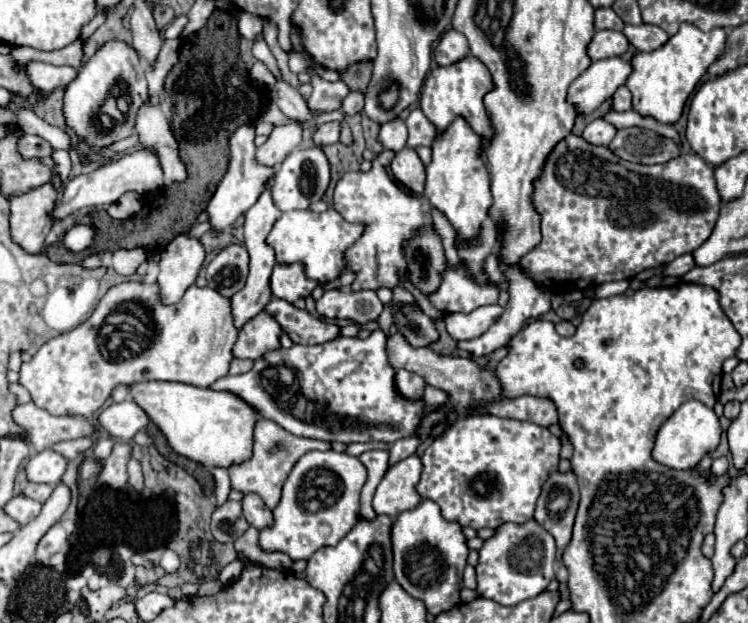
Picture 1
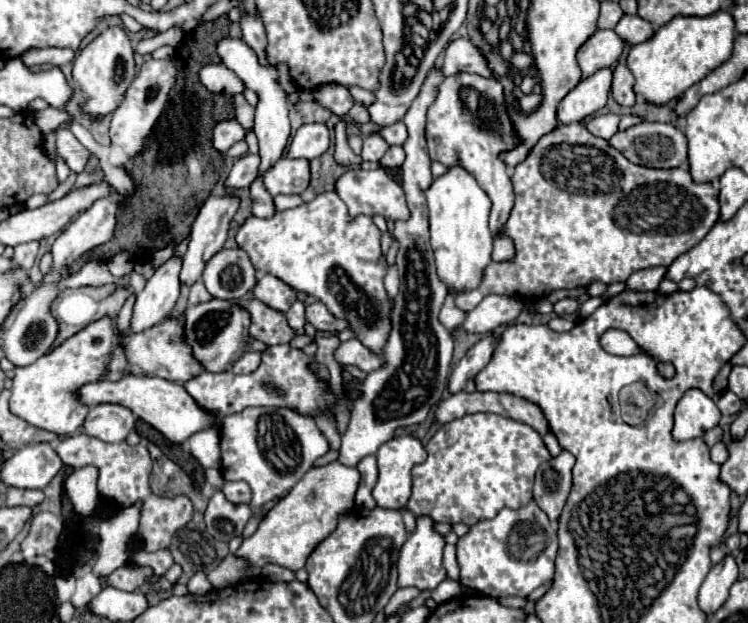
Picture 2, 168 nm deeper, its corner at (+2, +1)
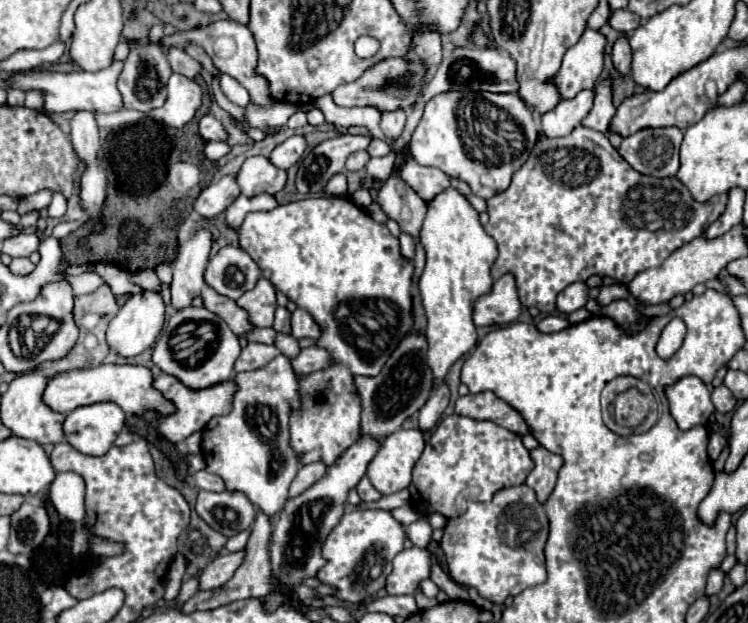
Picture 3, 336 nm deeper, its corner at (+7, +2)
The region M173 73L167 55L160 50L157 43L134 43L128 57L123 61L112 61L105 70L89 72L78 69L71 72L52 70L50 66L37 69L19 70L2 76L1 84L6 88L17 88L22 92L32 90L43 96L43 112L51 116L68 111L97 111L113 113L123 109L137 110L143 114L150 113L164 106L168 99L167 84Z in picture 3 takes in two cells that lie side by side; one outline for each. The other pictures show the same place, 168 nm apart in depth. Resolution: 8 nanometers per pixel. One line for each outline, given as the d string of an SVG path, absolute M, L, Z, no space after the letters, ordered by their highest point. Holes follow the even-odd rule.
M144 42L143 45L134 43L124 60L124 67L117 78L117 88L123 99L123 109L137 110L143 114L150 113L164 106L168 99L167 84L173 73L167 55L160 50L157 43Z
M112 61L112 65L105 70L89 72L78 69L71 72L61 72L52 70L50 66L43 66L37 69L19 70L11 74L2 76L4 81L1 84L6 88L17 88L22 92L32 90L40 92L43 96L43 112L51 116L62 114L68 111L97 111L103 113L113 113L123 110L123 99L117 88L117 78L123 70L124 61Z

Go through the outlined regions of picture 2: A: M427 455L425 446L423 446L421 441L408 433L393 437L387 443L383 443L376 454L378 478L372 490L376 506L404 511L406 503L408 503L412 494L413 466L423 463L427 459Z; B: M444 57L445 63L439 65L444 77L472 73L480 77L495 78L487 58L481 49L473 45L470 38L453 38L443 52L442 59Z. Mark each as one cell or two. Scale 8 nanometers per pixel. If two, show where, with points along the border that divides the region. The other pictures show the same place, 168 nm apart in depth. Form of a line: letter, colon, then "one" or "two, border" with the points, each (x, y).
A: one
B: one

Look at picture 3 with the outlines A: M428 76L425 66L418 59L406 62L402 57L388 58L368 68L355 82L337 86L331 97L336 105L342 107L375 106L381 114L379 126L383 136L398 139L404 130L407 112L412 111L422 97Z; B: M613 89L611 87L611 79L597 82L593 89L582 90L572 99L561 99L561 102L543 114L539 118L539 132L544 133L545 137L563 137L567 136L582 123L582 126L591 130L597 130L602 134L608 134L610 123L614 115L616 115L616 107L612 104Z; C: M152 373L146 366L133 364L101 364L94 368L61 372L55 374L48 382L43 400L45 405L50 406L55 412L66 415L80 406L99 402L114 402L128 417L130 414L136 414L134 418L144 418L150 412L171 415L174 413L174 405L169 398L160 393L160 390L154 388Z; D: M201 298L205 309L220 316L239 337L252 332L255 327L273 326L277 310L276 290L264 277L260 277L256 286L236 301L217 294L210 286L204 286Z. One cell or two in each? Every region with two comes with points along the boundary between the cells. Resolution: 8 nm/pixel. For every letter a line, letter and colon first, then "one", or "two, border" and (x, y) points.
A: two, border (380, 111), (397, 108), (407, 111)
B: two, border (593, 89), (592, 105), (581, 122)
C: one
D: two, border (235, 301), (237, 305), (248, 313), (248, 319), (255, 326)

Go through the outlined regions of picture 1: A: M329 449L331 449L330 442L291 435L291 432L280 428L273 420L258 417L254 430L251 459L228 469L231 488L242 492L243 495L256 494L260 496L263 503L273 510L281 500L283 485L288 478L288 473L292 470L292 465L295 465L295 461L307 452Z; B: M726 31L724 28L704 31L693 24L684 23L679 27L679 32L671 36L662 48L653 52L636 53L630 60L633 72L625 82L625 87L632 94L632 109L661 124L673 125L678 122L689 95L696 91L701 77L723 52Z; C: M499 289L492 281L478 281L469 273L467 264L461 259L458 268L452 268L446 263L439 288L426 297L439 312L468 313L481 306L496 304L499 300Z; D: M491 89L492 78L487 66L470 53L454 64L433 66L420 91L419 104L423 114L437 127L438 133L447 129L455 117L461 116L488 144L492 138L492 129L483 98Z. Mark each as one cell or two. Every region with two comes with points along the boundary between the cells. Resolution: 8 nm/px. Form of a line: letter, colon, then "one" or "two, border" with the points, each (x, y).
A: one
B: one
C: one
D: one

